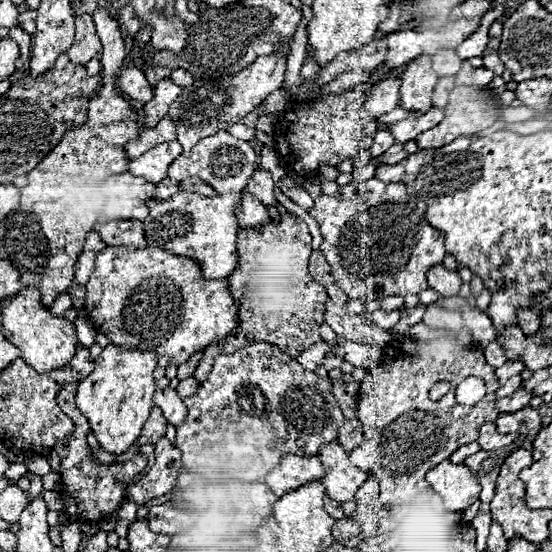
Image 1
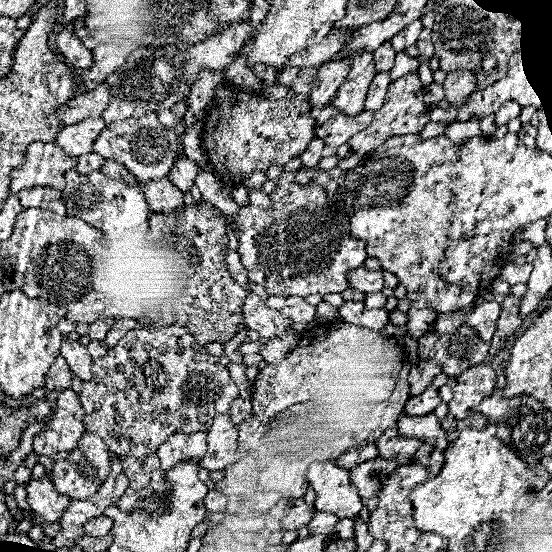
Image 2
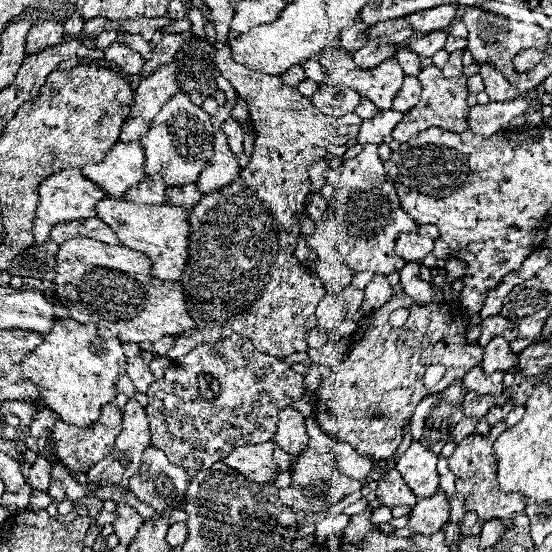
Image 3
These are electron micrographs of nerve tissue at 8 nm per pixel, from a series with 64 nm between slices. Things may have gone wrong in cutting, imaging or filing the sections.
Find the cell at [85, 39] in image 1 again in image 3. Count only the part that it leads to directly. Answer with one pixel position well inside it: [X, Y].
[44, 35]

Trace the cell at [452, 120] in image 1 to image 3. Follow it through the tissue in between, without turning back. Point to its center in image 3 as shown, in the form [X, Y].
[445, 107]

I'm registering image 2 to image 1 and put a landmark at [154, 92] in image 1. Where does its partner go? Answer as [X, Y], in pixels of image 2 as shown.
[87, 57]

